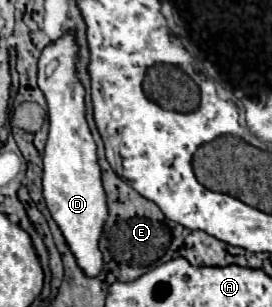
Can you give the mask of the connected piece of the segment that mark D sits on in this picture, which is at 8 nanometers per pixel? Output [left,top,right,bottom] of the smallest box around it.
[39,32,107,276]

